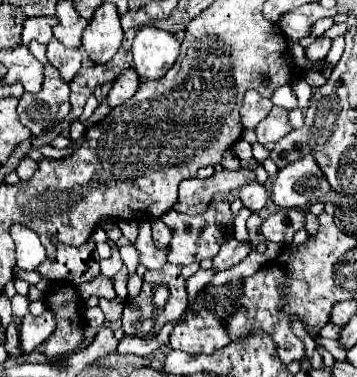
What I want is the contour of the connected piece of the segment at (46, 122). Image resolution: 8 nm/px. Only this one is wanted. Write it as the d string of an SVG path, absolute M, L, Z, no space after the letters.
M31 41L29 51L37 61L45 65L45 81L39 93L24 92L19 99L17 113L21 121L25 121L25 125L31 129L31 133L37 137L53 129L59 121L63 121L71 105L69 105L69 85L61 79L57 69L47 61L45 55L47 47L37 41Z

